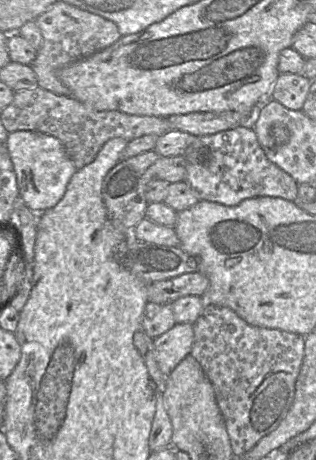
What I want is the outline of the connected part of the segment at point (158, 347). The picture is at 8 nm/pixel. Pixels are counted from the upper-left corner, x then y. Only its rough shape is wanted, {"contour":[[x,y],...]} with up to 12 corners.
{"contour":[[176,323],[154,339],[164,377],[189,354],[193,324]]}

